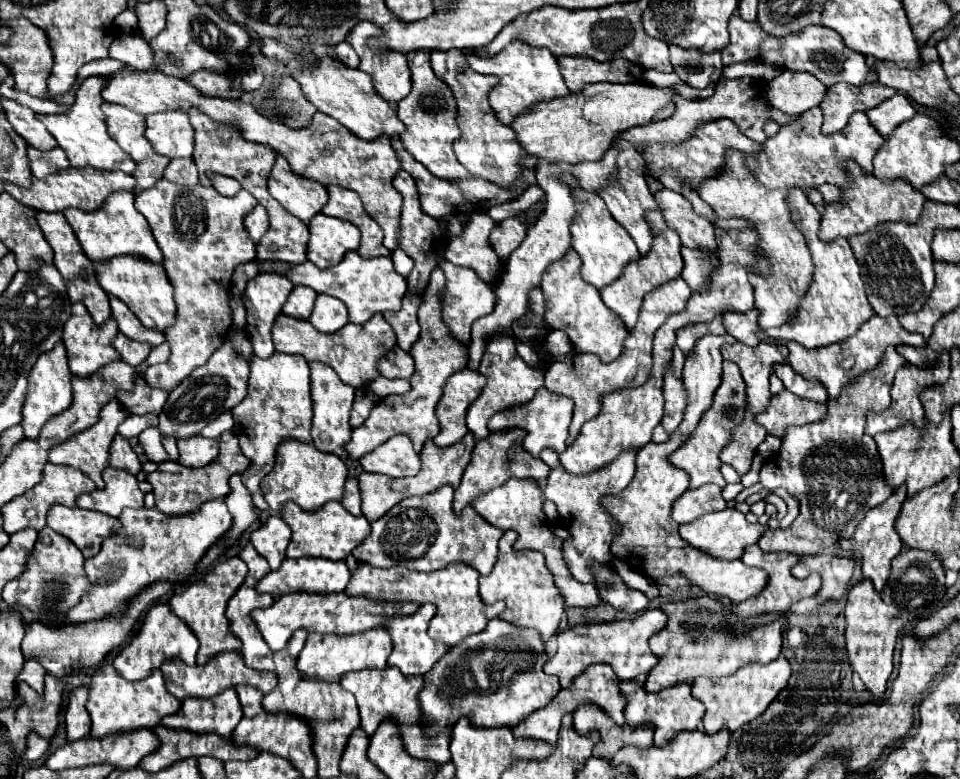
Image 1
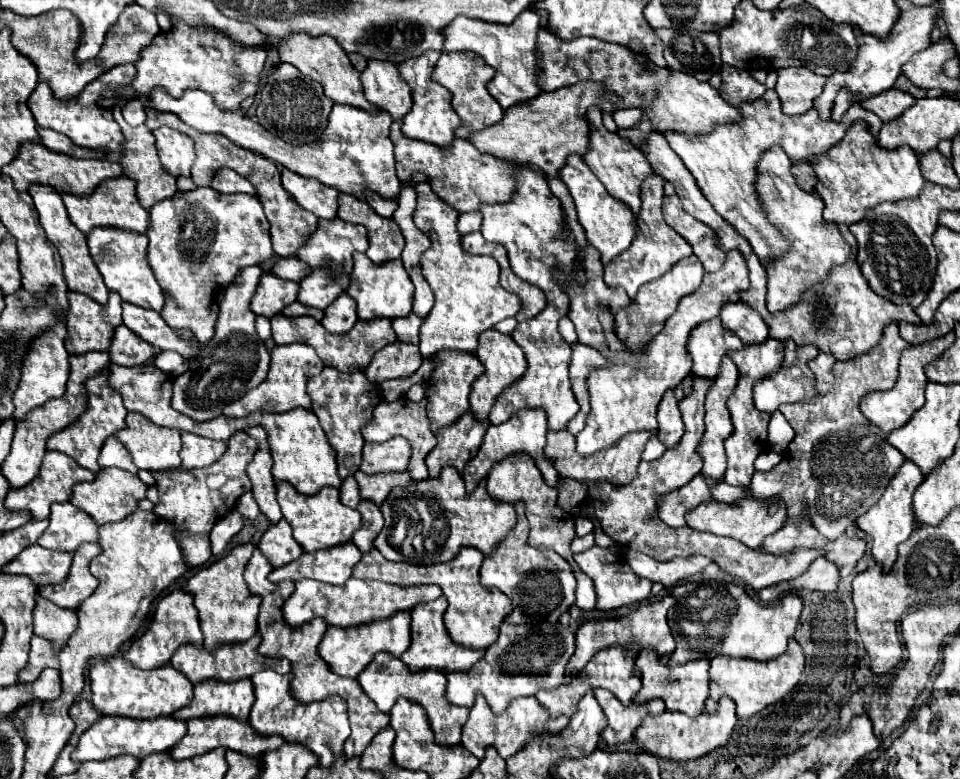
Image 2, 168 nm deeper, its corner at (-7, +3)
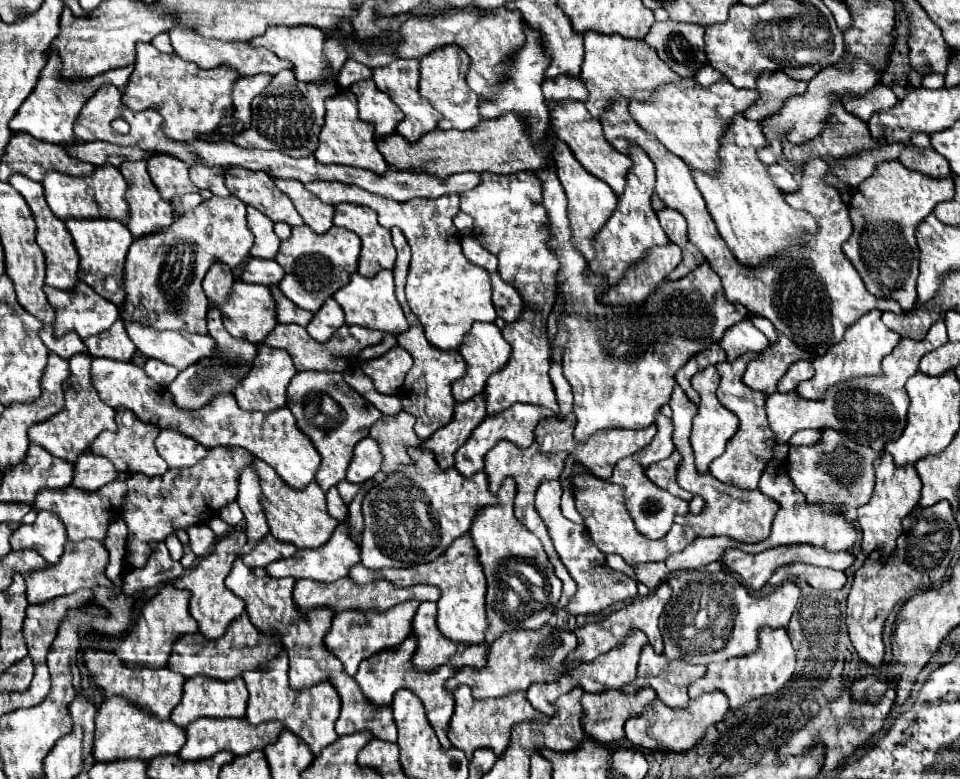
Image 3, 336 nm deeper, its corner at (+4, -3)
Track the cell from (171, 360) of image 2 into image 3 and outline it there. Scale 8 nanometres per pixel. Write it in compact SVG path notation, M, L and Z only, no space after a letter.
M148 358L148 360L146 360L144 372L146 372L152 380L156 380L158 384L162 384L162 386L168 386L168 384L178 376L178 370L176 370L174 366L168 366L168 364L164 364L164 362L156 360L156 358Z

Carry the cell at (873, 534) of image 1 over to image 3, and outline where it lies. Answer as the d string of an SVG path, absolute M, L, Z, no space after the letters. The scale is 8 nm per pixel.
M882 454L876 460L876 486L870 502L862 508L858 508L858 524L862 530L862 550L866 554L878 550L880 552L880 562L888 560L888 554L892 548L896 548L896 538L900 536L902 530L902 520L912 512L920 498L922 482L914 470L914 466L906 466L900 470L892 462L890 454Z

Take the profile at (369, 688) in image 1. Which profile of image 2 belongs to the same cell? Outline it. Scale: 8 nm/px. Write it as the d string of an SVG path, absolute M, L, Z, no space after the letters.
M379 652L371 664L357 676L361 688L365 690L365 694L377 704L377 708L381 712L389 712L391 706L395 704L395 700L399 696L409 698L413 702L419 702L431 720L431 728L435 732L435 742L441 746L455 746L461 744L461 730L463 724L469 718L469 710L467 708L459 708L453 706L447 698L445 698L445 686L447 686L447 678L445 672L439 670L423 670L423 672L411 672L399 658L387 654L387 652Z

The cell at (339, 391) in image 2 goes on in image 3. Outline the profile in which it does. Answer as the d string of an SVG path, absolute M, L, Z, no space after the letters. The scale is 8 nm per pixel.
M298 372L290 386L288 386L288 404L286 404L298 428L312 440L316 450L322 456L320 470L316 474L318 486L326 492L328 488L336 486L346 478L348 464L352 462L354 446L368 436L370 426L380 418L380 410L376 410L364 396L352 390L342 374L312 374L312 372Z

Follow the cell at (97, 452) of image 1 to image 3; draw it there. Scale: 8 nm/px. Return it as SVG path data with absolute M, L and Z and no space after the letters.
M76 354L70 358L70 378L64 382L64 396L66 396L66 408L56 414L54 418L36 424L30 432L28 438L32 444L42 446L44 450L48 450L52 456L58 456L66 462L76 462L78 456L90 448L90 444L94 442L94 438L104 432L116 432L116 410L112 410L110 406L104 406L104 402L100 400L94 384L92 384L92 374L90 374L90 364L92 364L92 356L90 354Z

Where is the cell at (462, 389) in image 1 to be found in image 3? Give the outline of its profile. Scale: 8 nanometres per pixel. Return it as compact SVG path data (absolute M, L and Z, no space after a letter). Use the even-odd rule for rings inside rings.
M392 228L392 240L398 252L396 264L394 264L394 280L396 280L396 298L410 322L410 328L402 334L396 336L398 344L410 352L410 356L414 358L414 366L408 372L408 378L402 386L402 390L398 392L400 400L402 400L402 408L410 414L414 414L416 418L416 426L414 432L420 440L428 440L432 436L432 432L436 432L438 428L442 428L444 424L448 424L452 420L452 412L454 412L454 396L452 396L452 382L462 378L466 374L466 362L464 358L454 350L454 352L442 352L436 350L434 346L430 346L430 342L424 338L424 330L420 326L420 320L416 320L416 316L412 314L406 298L404 298L404 284L406 284L406 274L408 274L408 264L410 264L410 246L404 238L404 234L398 228ZM424 394L424 398L422 398ZM422 406L424 406L424 414L422 414Z

